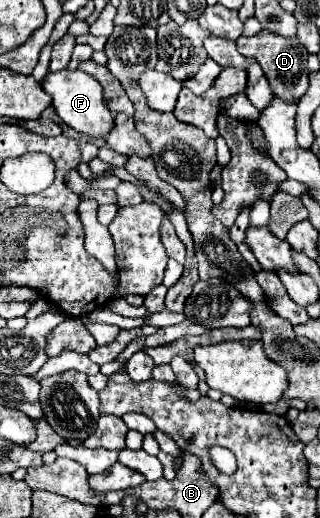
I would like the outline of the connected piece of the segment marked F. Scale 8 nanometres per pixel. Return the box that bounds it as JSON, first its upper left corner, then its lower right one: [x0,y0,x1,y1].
[43,70,113,138]

